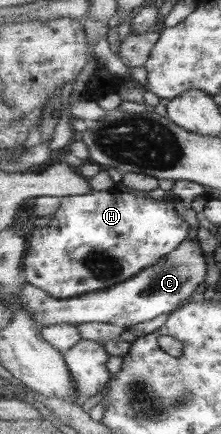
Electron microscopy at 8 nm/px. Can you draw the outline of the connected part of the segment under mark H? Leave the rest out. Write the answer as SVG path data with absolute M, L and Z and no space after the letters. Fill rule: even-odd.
M111 188L62 197L59 211L46 221L32 224L27 236L29 248L23 261L23 275L28 283L58 299L109 290L145 272L145 269L155 266L175 252L189 237L190 227L179 211L175 211L175 203L161 199L159 194L147 192L137 196Z

